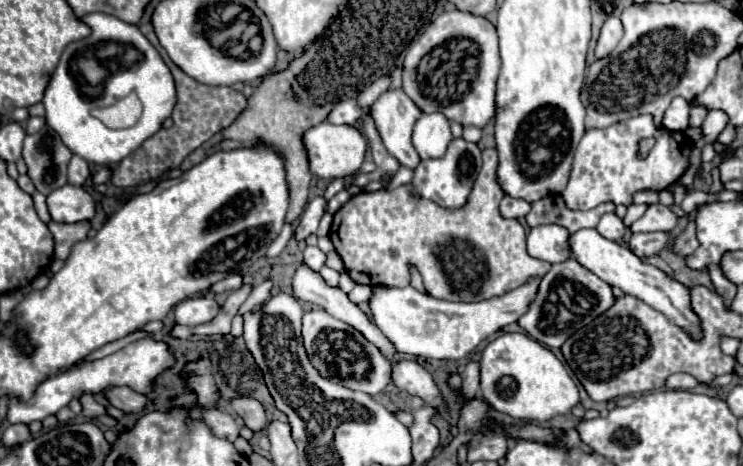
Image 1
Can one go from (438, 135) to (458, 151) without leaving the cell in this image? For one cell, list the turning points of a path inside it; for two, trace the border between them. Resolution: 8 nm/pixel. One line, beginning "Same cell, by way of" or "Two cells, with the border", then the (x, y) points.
Two cells, with the border (422, 160), (442, 158), (447, 153), (447, 148), (449, 147), (449, 144), (454, 140), (454, 138)

